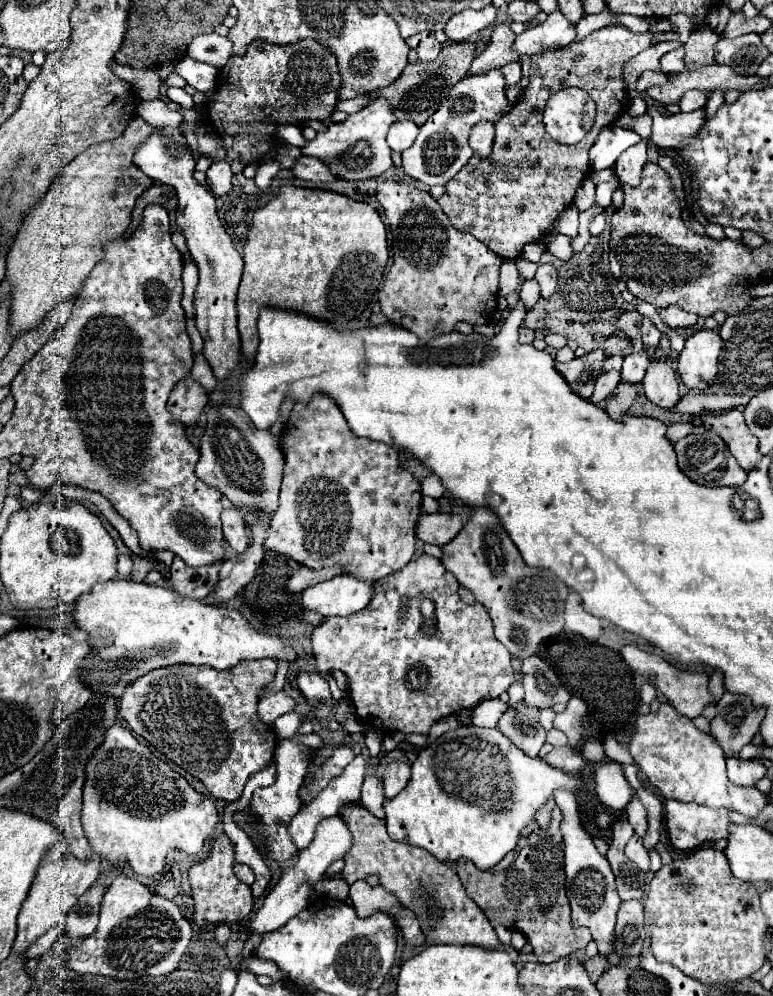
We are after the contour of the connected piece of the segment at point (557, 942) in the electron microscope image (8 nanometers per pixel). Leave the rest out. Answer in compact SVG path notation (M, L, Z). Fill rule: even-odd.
M558 806L552 808L552 820L546 830L536 828L528 834L526 844L520 848L518 858L504 872L482 872L470 860L460 858L456 872L460 882L478 908L486 914L490 924L504 926L508 930L522 932L534 948L538 962L550 964L566 958L592 940L586 928L574 930L570 924L570 906L564 890L564 842L560 836L562 812Z

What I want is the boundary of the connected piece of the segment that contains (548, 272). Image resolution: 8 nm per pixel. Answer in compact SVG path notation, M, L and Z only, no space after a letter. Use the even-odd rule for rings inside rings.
M540 264L538 266L538 272L536 272L536 280L542 288L542 296L548 298L556 292L558 288L558 274L556 274L556 268L554 264Z

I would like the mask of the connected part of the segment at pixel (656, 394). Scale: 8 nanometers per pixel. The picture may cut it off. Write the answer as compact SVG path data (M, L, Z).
M658 348L652 356L652 362L646 370L646 376L642 380L642 388L644 394L650 402L654 402L656 406L664 408L664 410L672 410L676 406L676 402L680 400L678 394L678 378L672 370L672 356L664 356L662 348Z

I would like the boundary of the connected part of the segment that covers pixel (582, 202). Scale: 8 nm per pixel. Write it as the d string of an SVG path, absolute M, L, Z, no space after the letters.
M586 178L580 184L580 188L576 190L576 198L574 198L574 200L578 200L578 212L584 212L586 208L590 208L594 204L594 198L596 198L594 196L594 184L590 178Z

